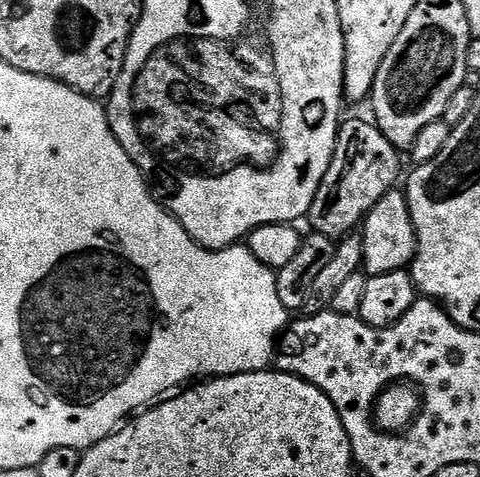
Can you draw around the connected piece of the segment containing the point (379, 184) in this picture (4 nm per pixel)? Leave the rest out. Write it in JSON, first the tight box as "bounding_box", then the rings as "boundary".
{"bounding_box":[308,119,402,239],"boundary":[[[346,119],[341,122],[332,163],[320,183],[320,191],[316,191],[316,199],[308,214],[309,228],[315,233],[335,239],[353,234],[366,220],[366,215],[372,211],[372,207],[376,207],[376,203],[380,203],[380,199],[384,199],[384,195],[399,184],[398,172],[402,169],[402,161],[398,158],[401,157],[399,150],[394,148],[394,144],[383,135],[377,125],[366,121]]]}

